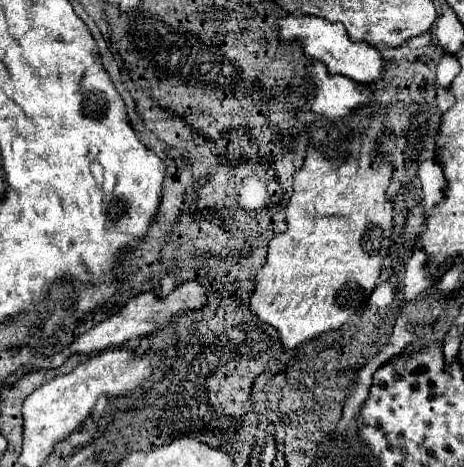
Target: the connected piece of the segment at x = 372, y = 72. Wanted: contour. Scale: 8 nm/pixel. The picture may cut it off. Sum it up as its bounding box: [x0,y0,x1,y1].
[279,16,389,84]

